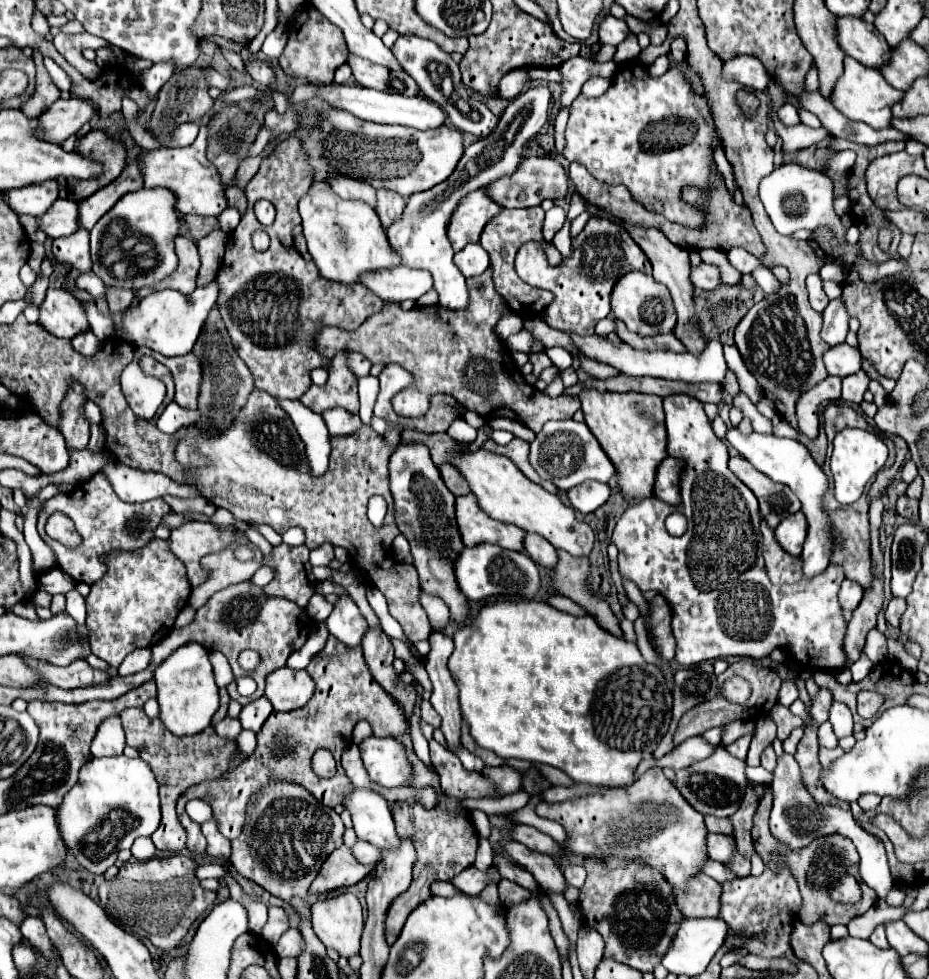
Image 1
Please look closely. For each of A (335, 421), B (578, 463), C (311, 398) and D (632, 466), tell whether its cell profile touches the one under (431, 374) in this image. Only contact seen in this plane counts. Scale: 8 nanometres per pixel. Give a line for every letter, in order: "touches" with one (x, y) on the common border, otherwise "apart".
A: apart
B: touches (552, 420)
C: touches (339, 353)
D: touches (579, 401)

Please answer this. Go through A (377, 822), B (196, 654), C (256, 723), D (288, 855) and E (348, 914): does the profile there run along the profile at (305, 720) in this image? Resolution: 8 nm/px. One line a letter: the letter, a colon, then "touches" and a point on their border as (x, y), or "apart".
A: touches (344, 793)
B: apart
C: touches (264, 721)
D: touches (278, 779)
E: apart

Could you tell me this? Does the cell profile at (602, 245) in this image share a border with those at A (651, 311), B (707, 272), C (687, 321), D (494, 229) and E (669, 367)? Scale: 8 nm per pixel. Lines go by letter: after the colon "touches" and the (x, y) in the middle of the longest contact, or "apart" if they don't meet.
A: touches (618, 279)
B: apart
C: touches (630, 236)
D: touches (529, 283)
E: touches (579, 333)

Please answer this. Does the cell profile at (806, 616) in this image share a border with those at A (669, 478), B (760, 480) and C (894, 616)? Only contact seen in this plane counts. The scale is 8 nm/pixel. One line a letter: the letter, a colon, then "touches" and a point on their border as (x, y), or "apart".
A: touches (678, 476)
B: touches (746, 486)
C: apart

